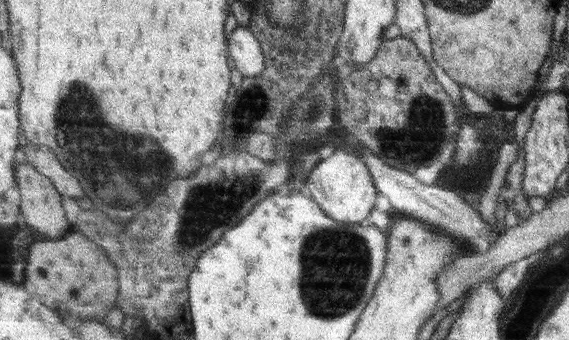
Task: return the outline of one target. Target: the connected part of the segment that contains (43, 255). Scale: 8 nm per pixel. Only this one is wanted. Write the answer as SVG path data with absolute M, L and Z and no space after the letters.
M72 229L63 239L35 242L27 255L23 273L23 287L30 295L37 295L50 309L72 317L97 317L103 319L116 307L120 295L120 271L104 249L85 234Z

